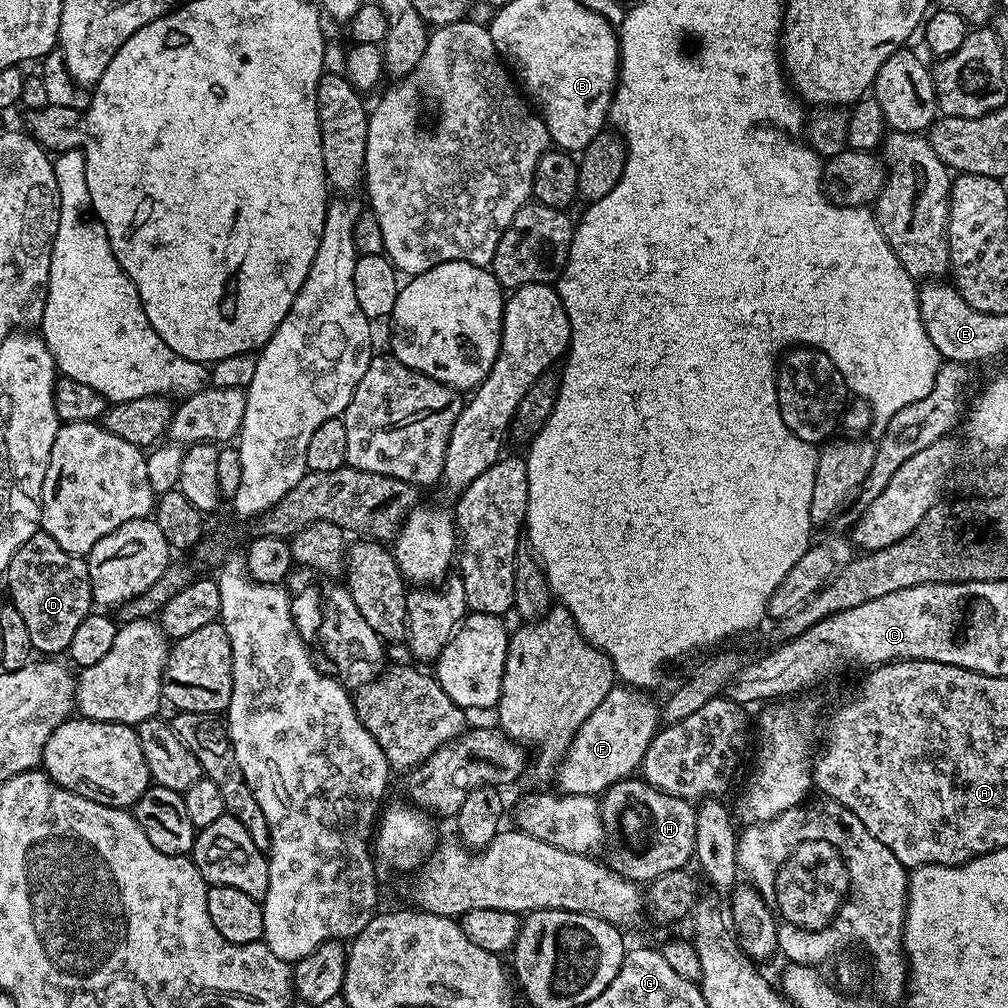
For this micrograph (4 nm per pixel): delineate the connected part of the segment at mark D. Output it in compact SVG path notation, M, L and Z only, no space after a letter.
M41 530L22 542L14 558L10 558L6 579L12 595L10 602L26 621L33 649L44 652L40 654L67 653L74 630L94 612L87 559L62 550L54 538Z

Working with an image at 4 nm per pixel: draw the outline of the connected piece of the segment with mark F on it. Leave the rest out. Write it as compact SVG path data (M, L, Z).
M613 686L610 694L602 698L598 710L594 710L594 714L590 714L590 718L586 718L586 722L582 722L582 726L574 734L568 753L555 769L554 777L556 776L556 784L560 787L557 789L561 793L599 797L607 788L620 780L629 779L639 769L650 742L662 724L661 705L655 704L648 695L647 691L631 686Z

